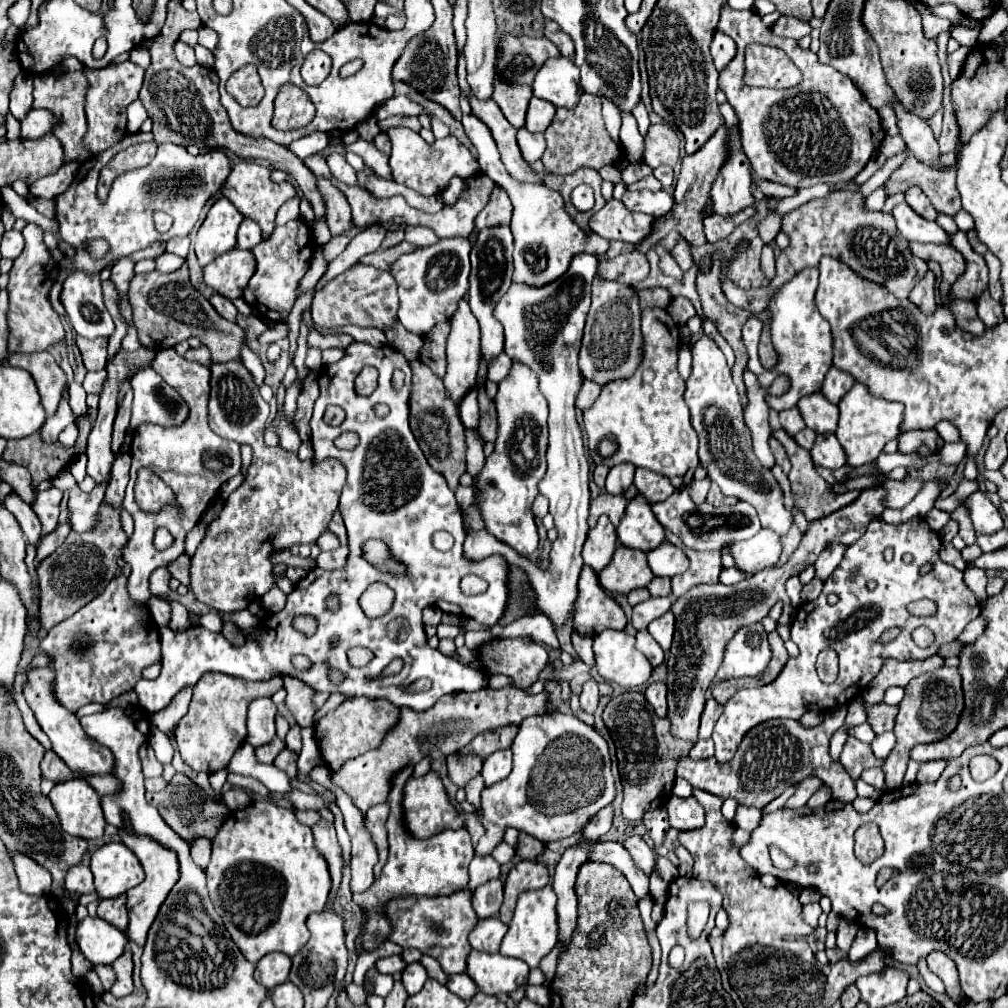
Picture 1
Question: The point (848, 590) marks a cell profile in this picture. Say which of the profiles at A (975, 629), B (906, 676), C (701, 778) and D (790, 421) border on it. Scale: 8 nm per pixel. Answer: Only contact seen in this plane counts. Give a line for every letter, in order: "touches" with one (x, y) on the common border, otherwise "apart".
A: touches (966, 625)
B: touches (897, 660)
C: touches (747, 731)
D: apart

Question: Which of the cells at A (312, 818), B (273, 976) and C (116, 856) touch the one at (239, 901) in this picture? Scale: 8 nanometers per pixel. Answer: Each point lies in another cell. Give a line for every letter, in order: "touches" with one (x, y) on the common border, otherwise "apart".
A: touches (301, 821)
B: touches (272, 952)
C: apart

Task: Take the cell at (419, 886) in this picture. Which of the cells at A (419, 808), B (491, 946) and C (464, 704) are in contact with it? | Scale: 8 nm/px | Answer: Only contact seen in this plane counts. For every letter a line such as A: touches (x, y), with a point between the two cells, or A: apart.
A: touches (409, 829)
B: apart
C: touches (391, 779)

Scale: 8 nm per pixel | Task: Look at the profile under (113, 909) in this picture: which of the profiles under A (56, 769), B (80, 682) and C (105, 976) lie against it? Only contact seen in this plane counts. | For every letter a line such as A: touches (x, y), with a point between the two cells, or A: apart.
A: apart
B: apart
C: apart

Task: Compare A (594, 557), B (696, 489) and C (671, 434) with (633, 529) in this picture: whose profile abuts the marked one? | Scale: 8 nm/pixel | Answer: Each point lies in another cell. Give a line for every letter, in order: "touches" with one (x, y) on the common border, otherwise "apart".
A: touches (617, 535)
B: apart
C: apart

